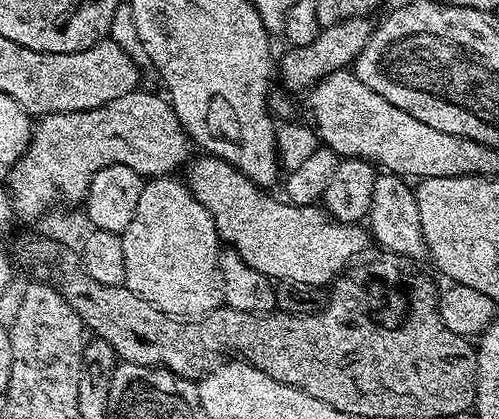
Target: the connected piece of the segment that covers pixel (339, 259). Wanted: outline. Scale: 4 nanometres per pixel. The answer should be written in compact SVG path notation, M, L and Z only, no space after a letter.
M200 155L200 158L194 161L187 166L189 169L186 184L194 199L202 207L206 207L206 211L214 219L217 237L227 248L236 252L245 264L254 271L271 278L273 282L293 281L295 285L327 286L357 260L355 257L367 247L368 243L370 245L370 234L367 228L359 224L343 225L340 221L333 221L319 204L294 205L284 199L275 201L268 194L271 192L257 187L229 161L223 161L220 157L211 155Z

